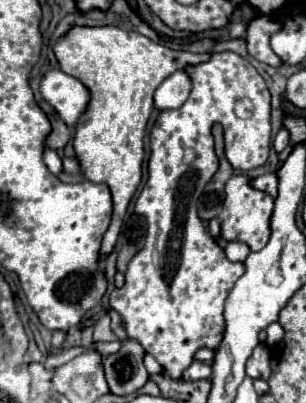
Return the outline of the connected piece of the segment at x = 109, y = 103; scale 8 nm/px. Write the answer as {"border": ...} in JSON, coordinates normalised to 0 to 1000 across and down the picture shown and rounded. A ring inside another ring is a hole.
{"border":[[[239,65],[212,89],[199,89],[173,119],[193,164],[212,184],[232,184],[245,194],[258,194],[291,223],[297,223],[297,253],[284,278],[258,293],[245,323],[245,377],[265,407],[265,422],[278,432],[284,447],[297,452],[343,452],[363,467],[369,481],[369,546],[356,571],[343,576],[337,591],[337,610],[330,610],[330,630],[356,630],[369,625],[376,605],[382,605],[382,586],[402,556],[402,536],[415,526],[415,511],[435,491],[435,481],[448,476],[454,457],[461,457],[461,412],[467,412],[467,387],[474,387],[474,318],[480,318],[480,298],[493,288],[500,273],[500,228],[507,218],[565,179],[598,174],[618,159],[650,159],[650,154],[676,154],[683,134],[631,134],[631,129],[598,129],[598,124],[559,124],[546,114],[526,114],[487,94],[474,94],[467,84],[441,79],[441,74],[402,74],[389,65]]]}

